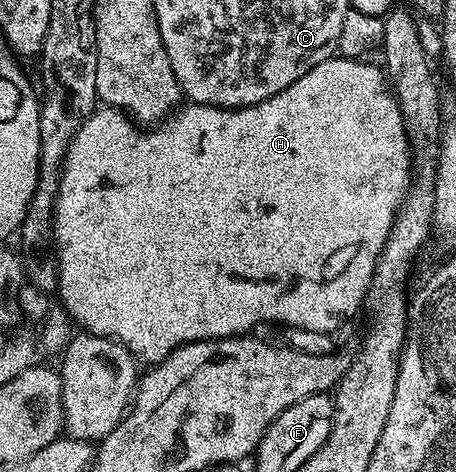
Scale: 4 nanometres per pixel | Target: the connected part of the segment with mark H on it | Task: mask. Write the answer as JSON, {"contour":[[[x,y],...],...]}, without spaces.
{"contour":[[[334,55],[311,67],[307,75],[295,79],[291,87],[279,91],[272,101],[242,109],[185,103],[152,131],[138,127],[120,109],[94,109],[71,139],[71,147],[61,168],[57,211],[53,218],[57,292],[59,300],[65,304],[62,305],[64,312],[76,324],[78,321],[84,332],[118,341],[138,362],[146,361],[149,367],[167,360],[180,345],[239,337],[264,321],[278,321],[281,325],[306,329],[309,333],[329,333],[339,328],[357,308],[361,309],[366,304],[366,293],[377,260],[404,203],[414,172],[411,142],[405,134],[406,118],[401,115],[386,74],[378,66],[377,70],[365,63],[361,59]]]}

